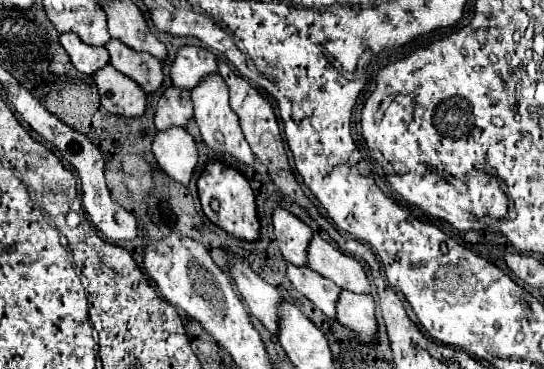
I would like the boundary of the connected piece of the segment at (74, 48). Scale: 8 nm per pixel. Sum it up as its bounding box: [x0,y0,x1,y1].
[61,33,109,75]

